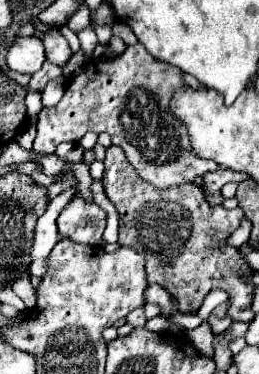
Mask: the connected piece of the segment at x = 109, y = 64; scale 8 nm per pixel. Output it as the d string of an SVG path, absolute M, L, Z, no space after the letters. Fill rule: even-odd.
M141 43L127 47L113 59L91 59L81 73L73 77L63 99L55 107L41 109L33 151L51 155L63 141L77 143L87 131L107 131L113 145L123 149L139 177L153 187L169 189L193 183L197 177L203 177L203 173L217 171L219 165L189 153L187 131L169 113L169 99L181 87L185 87L183 73L149 55Z

